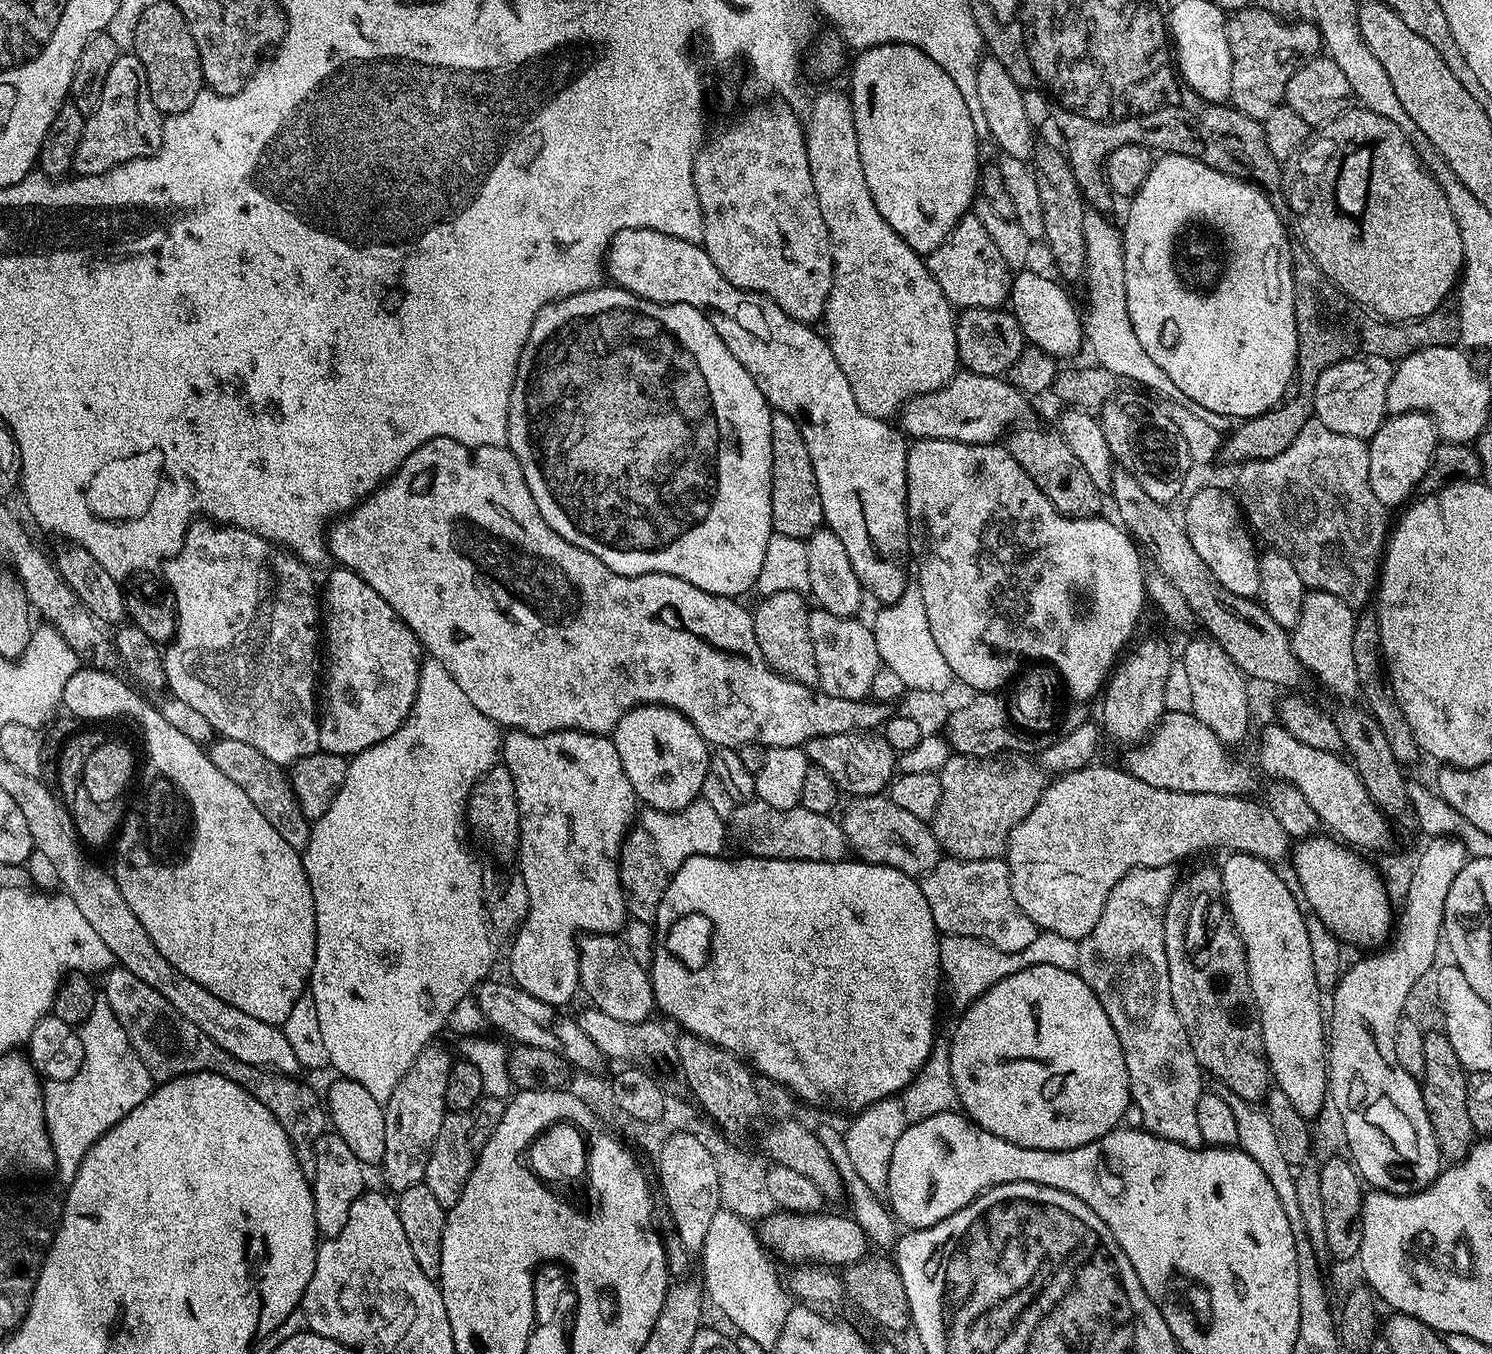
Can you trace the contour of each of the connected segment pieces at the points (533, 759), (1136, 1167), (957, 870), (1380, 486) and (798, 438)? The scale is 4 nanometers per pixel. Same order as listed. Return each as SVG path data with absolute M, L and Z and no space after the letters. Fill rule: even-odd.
M575 730L548 734L548 740L539 741L528 732L505 731L502 736L502 764L512 773L517 810L520 812L518 867L525 880L526 894L532 900L532 908L536 908L531 914L530 926L536 928L536 932L544 932L544 940L548 940L548 936L568 940L568 932L572 932L572 924L576 924L576 920L595 920L597 925L606 922L614 926L626 918L626 905L620 902L622 896L616 896L616 888L612 888L612 884L604 884L604 876L596 876L596 868L588 872L588 868L580 868L580 860L576 860L576 856L568 856L569 824L568 816L564 816L564 812L568 812L568 808L588 792L588 784L596 780L596 772L616 772L616 768L622 768L622 762L614 742L607 735Z
M959 1111L939 1112L905 1127L889 1162L886 1194L892 1198L891 1209L900 1220L908 1216L908 1212L916 1216L916 1208L920 1208L920 1216L928 1216L928 1220L932 1220L932 1216L943 1217L948 1208L932 1208L932 1200L924 1200L924 1196L928 1196L928 1184L932 1184L932 1196L956 1196L956 1200L948 1200L952 1208L956 1208L956 1204L960 1204L960 1200L964 1200L972 1188L980 1188L980 1184L987 1184L990 1190L995 1189L992 1180L998 1180L1001 1184L1029 1183L1028 1176L1032 1176L1034 1184L1048 1180L1045 1185L1047 1188L1060 1184L1058 1190L1078 1198L1107 1226L1109 1235L1115 1238L1129 1267L1135 1270L1141 1291L1149 1301L1151 1299L1157 1310L1161 1306L1172 1306L1164 1302L1162 1290L1172 1290L1172 1286L1182 1284L1182 1270L1190 1270L1184 1268L1184 1262L1190 1258L1208 1256L1208 1252L1214 1252L1216 1246L1222 1246L1222 1238L1226 1236L1228 1226L1236 1228L1236 1216L1242 1216L1244 1202L1248 1202L1252 1216L1282 1216L1283 1213L1280 1212L1282 1208L1278 1208L1281 1200L1272 1183L1247 1153L1236 1148L1209 1146L1196 1150L1179 1142L1124 1126L1115 1132L1108 1132L1095 1144L1078 1149L1065 1152L1026 1149L977 1127L967 1115ZM1184 1188L1188 1188L1188 1196L1200 1196L1204 1204L1188 1204L1188 1200L1184 1200ZM1184 1212L1188 1212L1188 1216L1192 1216L1192 1212L1200 1212L1196 1220L1200 1220L1204 1228L1184 1228L1184 1224L1180 1224L1180 1220L1184 1220Z
M953 858L941 859L940 863L927 873L919 881L920 888L926 899L930 898L930 913L933 915L933 922L936 924L936 931L940 934L969 936L972 939L983 941L988 946L996 944L998 947L1008 950L1010 954L1018 954L1034 942L1037 929L1034 921L1021 910L1017 911L1012 899L1017 895L1012 891L1012 876L1008 873L1009 865L1003 859L994 860L957 860Z
M1405 411L1404 416L1385 419L1384 425L1371 437L1368 464L1377 474L1372 484L1373 496L1388 508L1396 508L1423 481L1432 467L1432 458L1438 447L1438 428L1431 415Z
M776 412L772 418L772 479L778 496L784 499L784 520L788 523L787 535L797 538L815 533L825 523L823 506L817 492L812 459L808 443L804 440L801 425L785 412Z

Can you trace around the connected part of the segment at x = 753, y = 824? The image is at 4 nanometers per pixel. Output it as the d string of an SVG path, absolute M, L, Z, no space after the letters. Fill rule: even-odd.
M759 798L749 799L735 805L730 815L730 830L736 835L738 843L744 847L743 851L750 856L764 856L767 860L816 860L841 861L846 856L846 841L844 829L836 824L824 812L813 812L811 808L797 806L795 808L775 808Z

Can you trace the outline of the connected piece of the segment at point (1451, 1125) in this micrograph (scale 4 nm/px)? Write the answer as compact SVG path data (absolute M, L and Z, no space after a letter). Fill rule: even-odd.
M1427 1033L1423 1042L1424 1066L1422 1075L1422 1091L1424 1093L1424 1104L1427 1114L1431 1118L1432 1129L1440 1142L1441 1157L1448 1162L1458 1163L1467 1156L1472 1149L1474 1129L1470 1122L1468 1094L1470 1085L1467 1084L1467 1073L1458 1062L1454 1048L1445 1033ZM1440 1050L1444 1051L1441 1053Z

